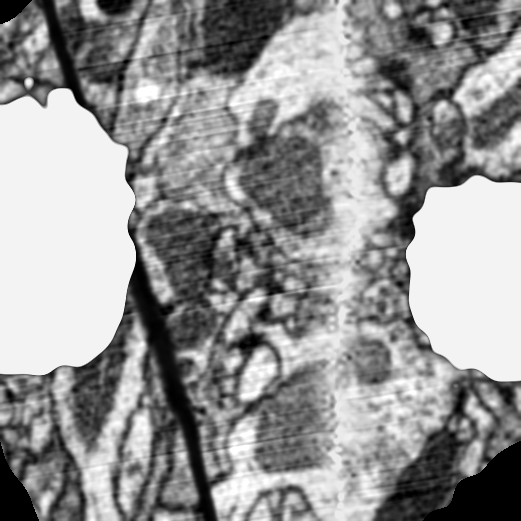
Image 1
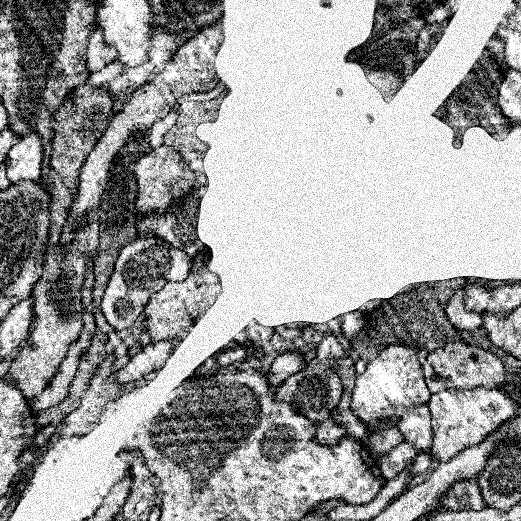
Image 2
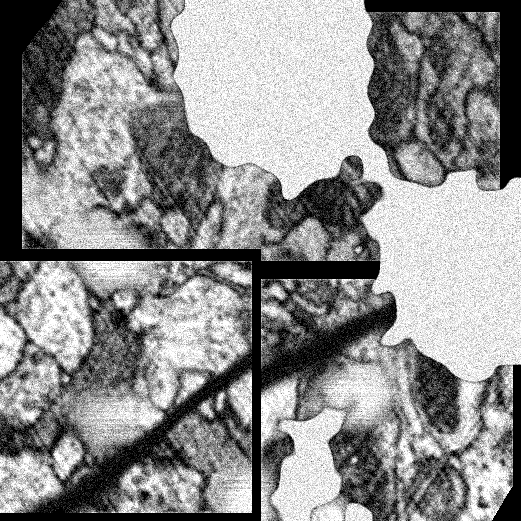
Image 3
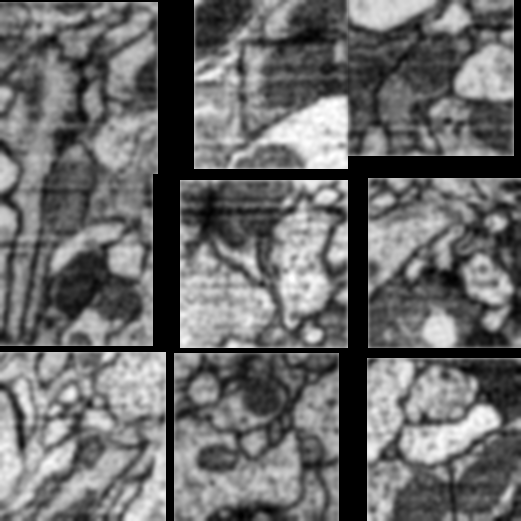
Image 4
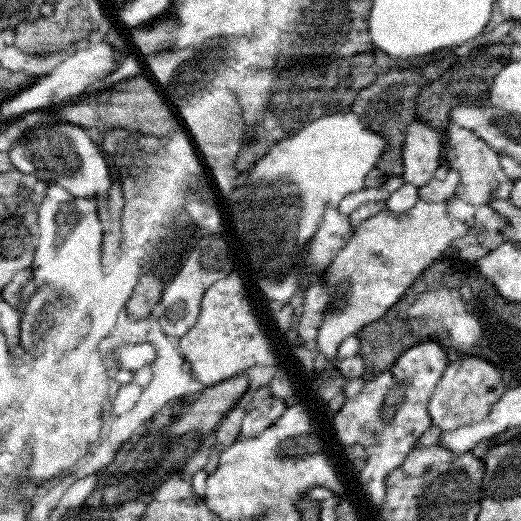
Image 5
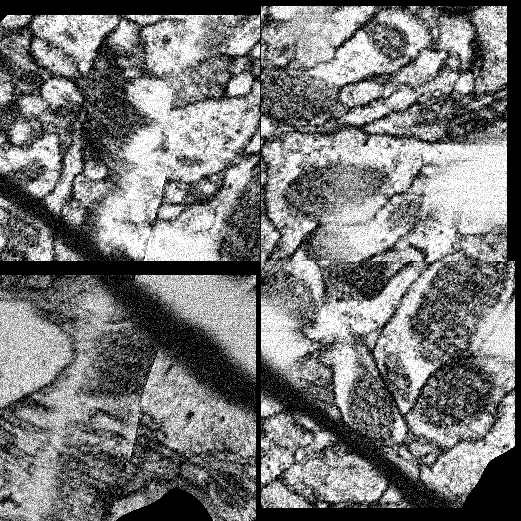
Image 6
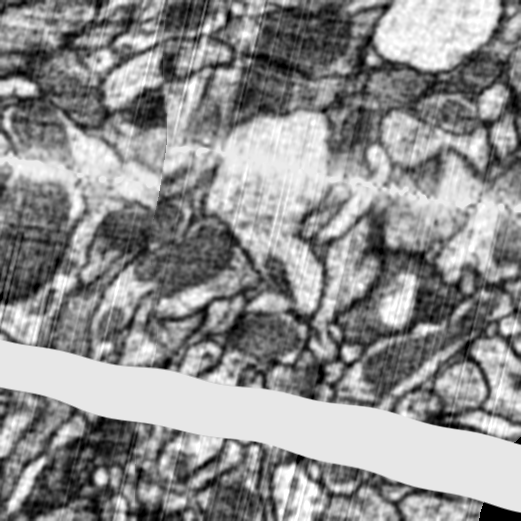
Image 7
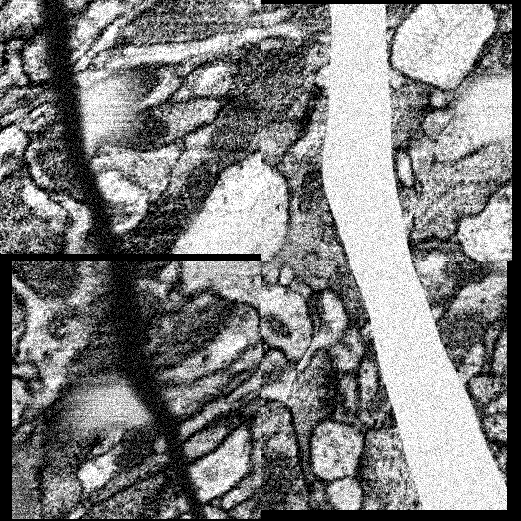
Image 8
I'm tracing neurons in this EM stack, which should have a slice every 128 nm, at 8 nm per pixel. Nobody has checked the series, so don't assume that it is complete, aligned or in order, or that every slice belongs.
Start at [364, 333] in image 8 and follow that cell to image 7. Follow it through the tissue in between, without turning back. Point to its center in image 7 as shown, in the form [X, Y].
[350, 353]

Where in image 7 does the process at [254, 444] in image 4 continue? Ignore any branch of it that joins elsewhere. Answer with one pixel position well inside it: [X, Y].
[233, 456]

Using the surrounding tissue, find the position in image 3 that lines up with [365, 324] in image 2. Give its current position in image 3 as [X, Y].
[121, 335]

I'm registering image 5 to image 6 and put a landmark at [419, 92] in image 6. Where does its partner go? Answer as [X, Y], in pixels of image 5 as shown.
[229, 427]

